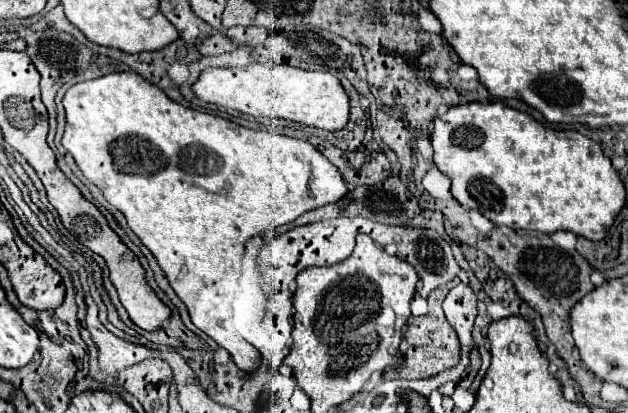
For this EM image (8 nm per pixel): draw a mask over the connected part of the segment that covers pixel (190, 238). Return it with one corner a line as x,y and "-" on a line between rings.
115,72
115,74
107,74
107,76
101,76
101,78
95,78
95,80
87,80
87,82
79,82
79,84
75,84
75,86
71,86
69,90
67,90
67,94
65,94
65,98
63,98
63,106
65,106
65,114
67,114
67,124
65,124
65,134
63,134
63,146
65,146
65,150
75,158
75,162
77,162
77,166
79,166
79,170
83,172
83,176
91,182
91,184
95,184
101,192
103,192
103,196
105,196
105,200
111,204
111,206
115,206
119,212
123,212
123,216
127,218
127,224
129,224
129,228
139,236
139,240
151,250
151,254
155,256
155,260
159,262
159,266
161,266
161,270
165,272
165,276
167,276
167,280
169,280
169,284
171,284
171,288
175,290
175,294
181,298
181,302
187,306
187,310
189,310
189,316
191,316
191,322
201,330
201,332
205,332
207,336
211,336
221,348
225,348
229,354
231,354
231,360
237,364
237,368
239,370
243,370
243,372
253,372
257,366
259,366
259,362
261,362
261,354
259,354
259,350
255,348
255,346
251,346
243,336
233,336
233,326
225,320
225,316
221,314
221,312
227,312
227,310
223,310
223,304
219,304
219,300
223,300
225,296
229,296
231,292
235,292
235,286
237,286
237,280
239,280
239,276
241,276
241,258
243,258
243,250
245,250
245,242
249,240
249,238
253,238
253,236
257,236
259,232
265,232
265,230
273,230
273,228
277,228
277,226
281,226
281,224
289,224
289,222
293,222
295,218
299,218
301,214
305,214
305,212
309,212
309,210
313,210
313,208
319,208
319,206
325,206
325,204
333,204
333,202
337,202
339,198
341,198
341,194
345,194
347,192
347,186
345,186
345,182
341,180
341,174
337,172
337,168
315,148
315,146
311,146
309,142
305,142
305,140
295,140
295,138
287,138
287,136
281,136
281,134
275,134
275,132
269,132
269,130
249,130
249,128
243,128
243,126
237,126
237,124
233,124
233,122
229,122
229,120
223,120
223,118
219,118
219,116
213,116
213,114
205,114
205,112
199,112
199,110
193,110
193,108
185,108
185,106
181,106
181,104
177,104
177,102
173,102
173,100
169,100
157,86
153,86
153,84
149,84
149,80
145,80
143,76
137,76
137,74
133,74
133,72

